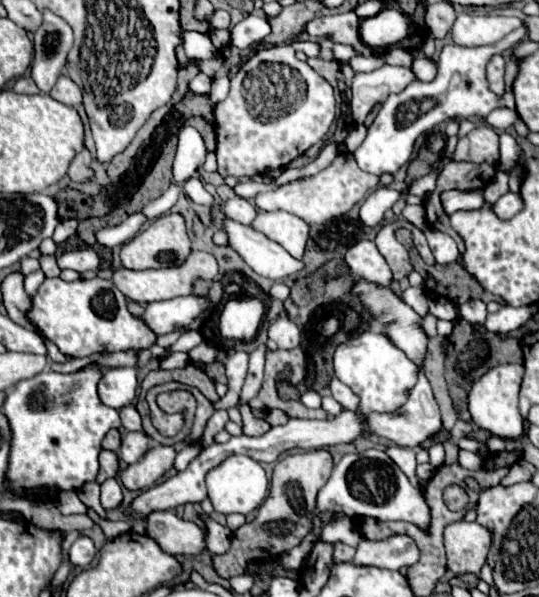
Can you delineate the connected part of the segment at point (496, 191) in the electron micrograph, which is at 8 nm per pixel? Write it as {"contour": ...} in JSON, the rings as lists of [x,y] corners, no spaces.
{"contour":[[[497,170],[495,178],[485,186],[485,200],[489,206],[493,206],[497,202],[497,198],[507,192],[507,180],[509,180],[507,170]]]}

